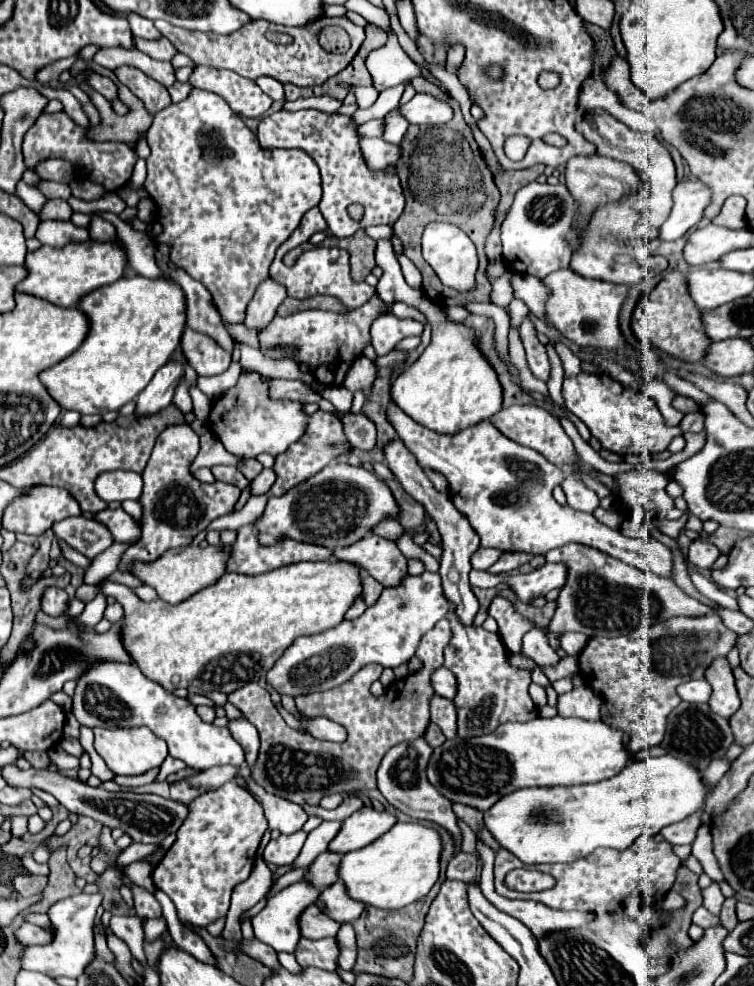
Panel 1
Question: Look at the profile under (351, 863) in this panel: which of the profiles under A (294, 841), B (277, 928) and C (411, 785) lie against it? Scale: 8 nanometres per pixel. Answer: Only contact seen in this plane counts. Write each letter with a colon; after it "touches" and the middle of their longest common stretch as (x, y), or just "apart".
A: apart
B: apart
C: touches (421, 822)

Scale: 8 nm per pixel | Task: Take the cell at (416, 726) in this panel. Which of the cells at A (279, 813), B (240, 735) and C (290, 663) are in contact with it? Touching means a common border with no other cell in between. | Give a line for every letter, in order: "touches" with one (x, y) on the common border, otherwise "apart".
A: touches (271, 792)
B: touches (259, 739)
C: touches (344, 681)

